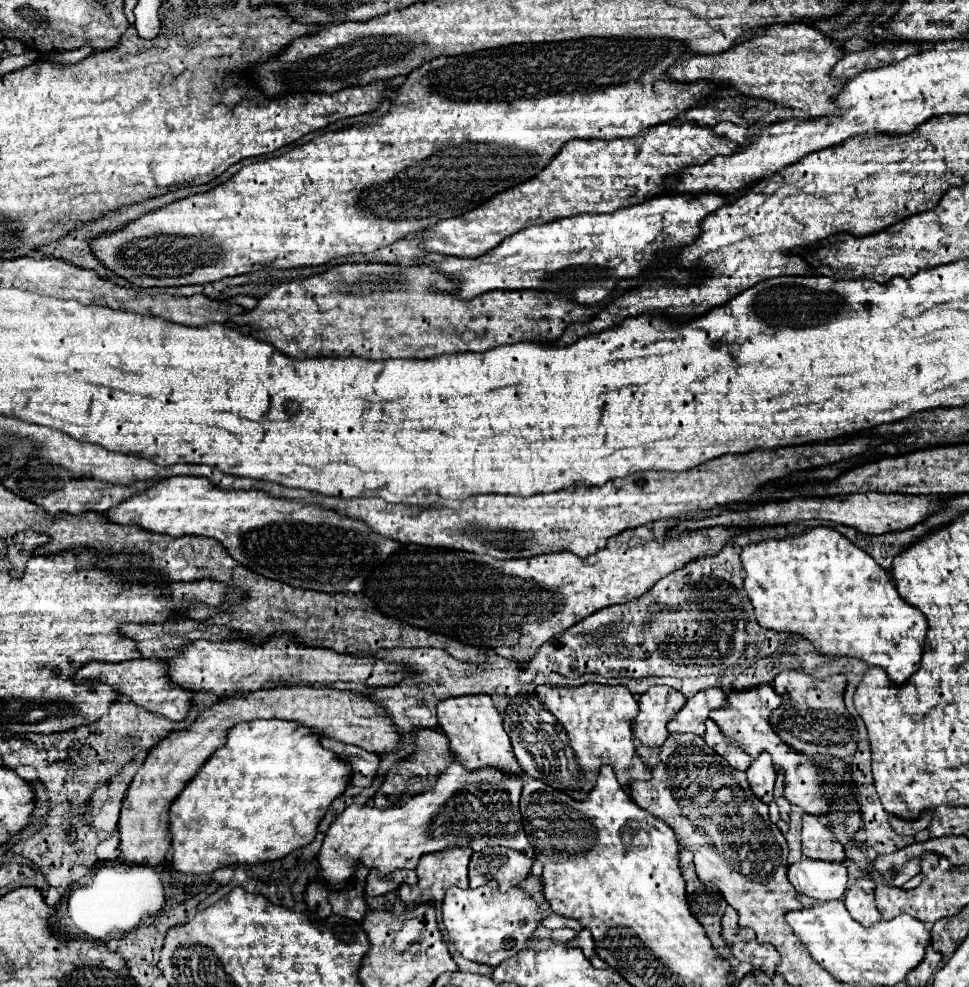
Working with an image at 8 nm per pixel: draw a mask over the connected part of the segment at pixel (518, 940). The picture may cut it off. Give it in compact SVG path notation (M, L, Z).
M488 882L476 890L462 890L456 886L448 888L442 902L442 920L450 934L450 942L464 958L496 968L500 962L528 948L528 940L534 936L542 920L542 912L524 888L500 892L498 882Z

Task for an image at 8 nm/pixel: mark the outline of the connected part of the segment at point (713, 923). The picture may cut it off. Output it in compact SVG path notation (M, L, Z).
M694 864L684 866L684 878L686 878L686 892L688 892L688 904L692 914L704 924L704 930L708 932L708 938L712 940L712 946L718 950L722 958L732 958L730 948L724 944L720 936L720 920L726 910L724 896L710 884L702 884L694 872Z

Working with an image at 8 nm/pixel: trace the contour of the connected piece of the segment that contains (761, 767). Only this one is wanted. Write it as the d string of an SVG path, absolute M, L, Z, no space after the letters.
M762 752L762 756L758 756L758 760L750 764L750 768L746 770L746 776L754 796L758 796L758 800L762 800L764 804L770 804L774 800L772 790L776 780L776 772L774 772L774 766L770 764L770 756Z

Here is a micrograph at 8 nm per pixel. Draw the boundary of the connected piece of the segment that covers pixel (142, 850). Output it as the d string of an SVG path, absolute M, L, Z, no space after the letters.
M278 684L272 688L262 688L256 692L246 692L246 694L232 694L220 698L214 706L202 710L198 718L182 730L170 732L166 738L162 738L144 758L142 766L138 768L134 780L130 782L126 790L126 798L122 800L122 810L120 810L120 822L118 822L118 836L120 836L120 848L122 848L122 860L126 864L142 864L142 866L160 866L164 862L164 856L170 848L170 804L176 800L176 796L186 788L186 784L198 774L202 764L226 744L226 734L230 728L234 728L240 722L250 722L254 718L282 718L282 720L294 720L300 724L306 724L308 728L314 728L318 732L328 734L328 738L336 738L346 744L360 746L368 752L376 754L392 754L400 750L400 740L402 736L398 734L398 728L394 726L394 720L390 714L376 702L372 702L366 694L354 692L354 690L336 690L330 686L324 688L314 688L310 684Z

